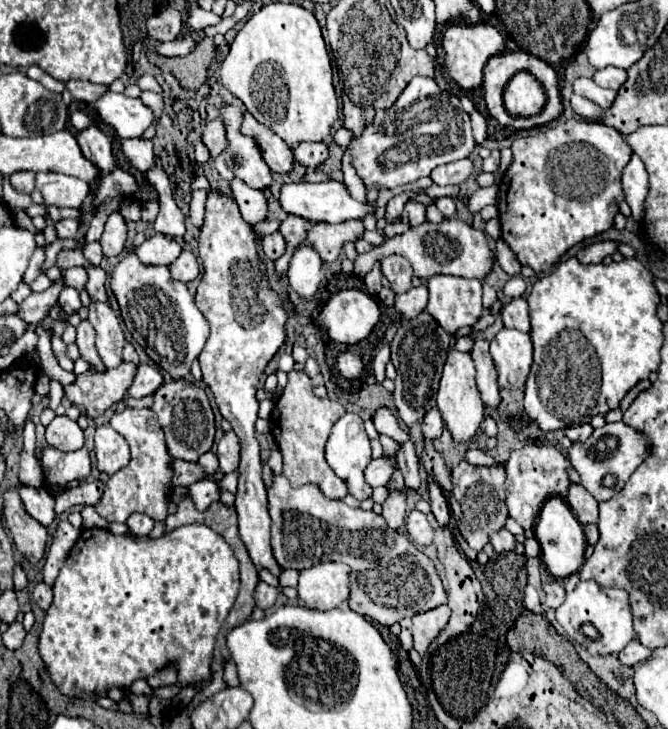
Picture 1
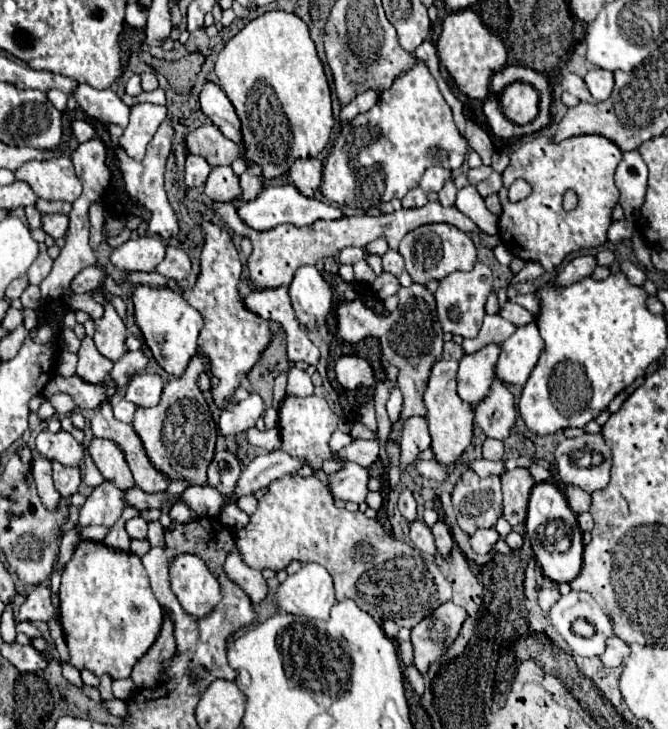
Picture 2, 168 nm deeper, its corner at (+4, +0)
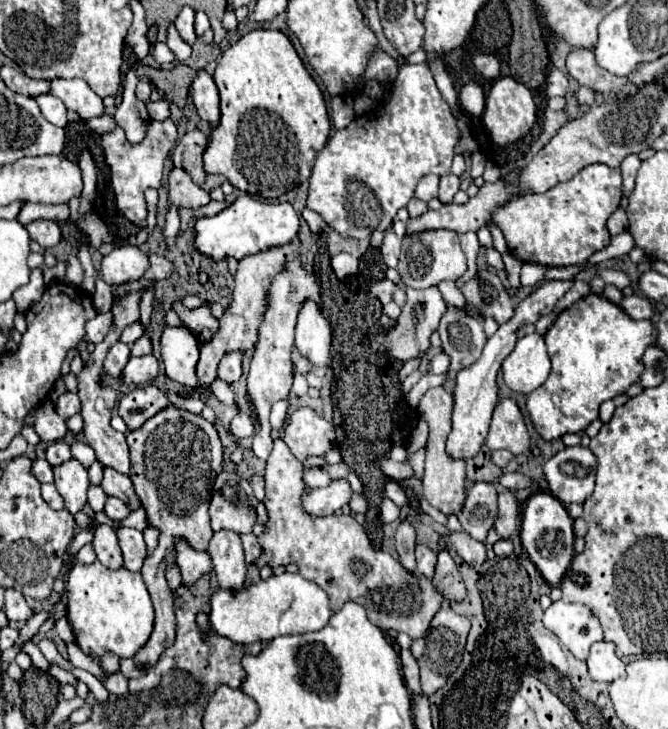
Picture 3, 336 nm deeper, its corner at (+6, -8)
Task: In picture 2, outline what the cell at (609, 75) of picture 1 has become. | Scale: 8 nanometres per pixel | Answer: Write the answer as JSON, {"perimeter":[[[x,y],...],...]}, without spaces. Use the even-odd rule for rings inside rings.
{"perimeter":[[[593,69],[585,75],[585,85],[589,89],[589,93],[597,99],[597,101],[605,101],[611,91],[613,91],[613,73],[605,71],[605,69]]]}

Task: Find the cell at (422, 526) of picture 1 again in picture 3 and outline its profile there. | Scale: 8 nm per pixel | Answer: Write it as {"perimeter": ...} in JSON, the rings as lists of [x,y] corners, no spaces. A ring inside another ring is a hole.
{"perimeter":[[[419,543],[415,547],[415,557],[417,557],[417,569],[419,569],[419,573],[423,573],[425,577],[433,577],[435,565],[437,565],[437,553],[431,551],[427,545]]]}

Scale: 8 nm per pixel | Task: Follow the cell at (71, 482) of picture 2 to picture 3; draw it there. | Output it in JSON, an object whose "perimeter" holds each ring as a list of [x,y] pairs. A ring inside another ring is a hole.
{"perimeter":[[[45,483],[45,485],[41,485],[41,495],[43,495],[43,499],[45,499],[53,509],[63,509],[63,507],[65,507],[63,497],[59,495],[55,483]]]}

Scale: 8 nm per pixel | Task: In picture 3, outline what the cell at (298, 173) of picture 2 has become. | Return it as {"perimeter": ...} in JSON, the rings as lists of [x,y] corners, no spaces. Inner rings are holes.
{"perimeter":[[[305,207],[305,209],[301,211],[301,217],[309,223],[309,227],[311,227],[313,233],[321,233],[321,229],[323,229],[323,219],[321,219],[315,211],[311,211],[309,207]]]}

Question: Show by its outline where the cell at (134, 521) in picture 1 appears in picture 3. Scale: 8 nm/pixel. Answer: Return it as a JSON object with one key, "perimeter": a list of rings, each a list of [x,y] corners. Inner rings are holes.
{"perimeter":[[[123,527],[123,529],[117,529],[117,537],[119,537],[119,547],[123,551],[123,557],[125,557],[125,567],[129,571],[139,571],[147,555],[143,533],[137,529]]]}

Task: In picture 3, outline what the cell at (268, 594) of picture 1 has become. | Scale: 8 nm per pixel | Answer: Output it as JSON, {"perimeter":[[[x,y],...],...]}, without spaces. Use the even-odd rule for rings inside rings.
{"perimeter":[[[217,531],[209,543],[209,555],[213,559],[213,571],[223,589],[243,589],[247,583],[247,563],[241,547],[241,539],[233,531]]]}

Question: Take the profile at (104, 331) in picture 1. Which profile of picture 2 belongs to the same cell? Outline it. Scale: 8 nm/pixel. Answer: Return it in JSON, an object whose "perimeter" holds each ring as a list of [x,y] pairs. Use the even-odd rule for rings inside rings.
{"perimeter":[[[105,303],[103,319],[95,321],[95,337],[93,339],[95,339],[99,353],[111,361],[117,361],[127,351],[127,347],[125,347],[127,327],[111,303]]]}

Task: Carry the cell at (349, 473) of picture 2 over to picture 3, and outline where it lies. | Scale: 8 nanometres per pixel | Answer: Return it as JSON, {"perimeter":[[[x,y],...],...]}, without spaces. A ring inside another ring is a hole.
{"perimeter":[[[335,479],[327,487],[321,489],[309,489],[303,497],[303,505],[307,513],[313,513],[317,517],[331,515],[339,511],[341,507],[349,505],[353,497],[351,485],[347,479]]]}

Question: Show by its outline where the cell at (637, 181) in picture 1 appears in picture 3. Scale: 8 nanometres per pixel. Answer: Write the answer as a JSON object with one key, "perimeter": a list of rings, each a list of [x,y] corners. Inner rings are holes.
{"perimeter":[[[629,155],[625,157],[625,161],[621,163],[621,177],[623,177],[623,197],[621,197],[621,209],[627,209],[629,205],[629,195],[635,189],[635,179],[637,179],[637,171],[641,167],[641,159],[637,155]]]}

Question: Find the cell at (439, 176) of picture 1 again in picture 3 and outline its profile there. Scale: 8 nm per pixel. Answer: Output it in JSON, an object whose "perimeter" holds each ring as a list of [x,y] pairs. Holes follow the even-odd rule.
{"perimeter":[[[425,175],[415,189],[415,197],[421,201],[431,201],[437,197],[437,189],[439,189],[439,177],[437,175]]]}

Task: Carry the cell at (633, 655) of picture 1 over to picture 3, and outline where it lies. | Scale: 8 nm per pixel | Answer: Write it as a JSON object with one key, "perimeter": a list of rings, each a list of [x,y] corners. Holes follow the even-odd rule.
{"perimeter":[[[599,641],[591,647],[587,667],[593,681],[611,683],[617,677],[625,675],[625,663],[615,655],[615,645],[607,641]]]}

